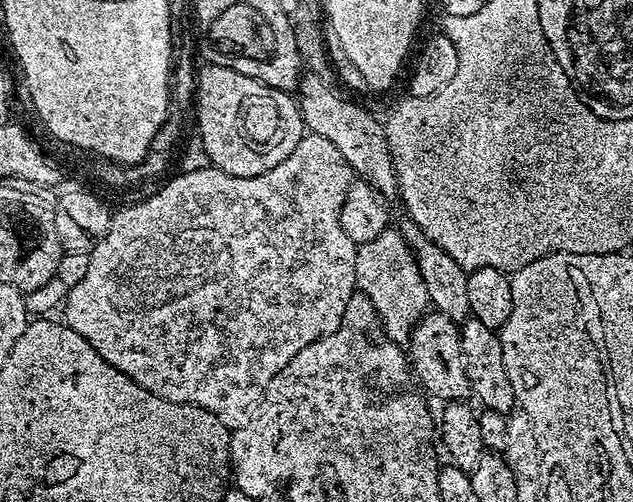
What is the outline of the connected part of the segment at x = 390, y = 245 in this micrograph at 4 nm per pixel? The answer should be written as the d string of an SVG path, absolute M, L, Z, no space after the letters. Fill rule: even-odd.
M386 229L379 237L360 244L355 261L358 288L373 303L377 318L383 328L384 338L398 345L408 344L413 328L421 322L422 315L431 304L427 285L417 268L417 257L396 230Z

